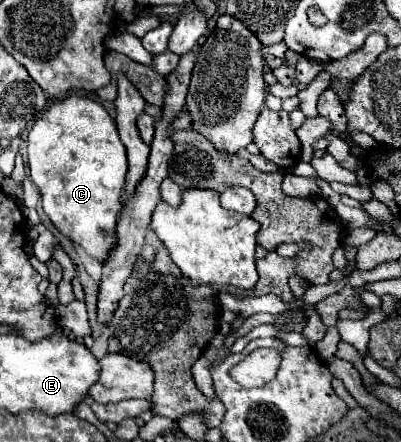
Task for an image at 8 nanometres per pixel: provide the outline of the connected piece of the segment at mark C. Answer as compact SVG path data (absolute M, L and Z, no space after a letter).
M67 97L51 105L33 125L29 133L29 171L33 183L39 187L43 211L51 223L73 243L83 247L93 259L105 263L109 249L115 249L117 243L117 215L123 209L121 195L125 191L125 173L127 173L127 155L119 139L117 127L109 113L89 97Z

